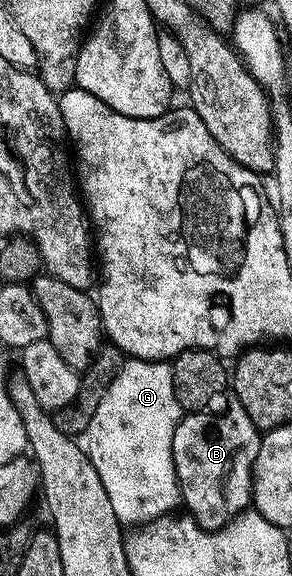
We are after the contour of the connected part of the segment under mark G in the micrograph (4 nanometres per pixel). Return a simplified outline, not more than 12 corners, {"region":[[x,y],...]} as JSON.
{"region":[[132,357],[80,442],[118,524],[178,506],[183,408],[168,362]]}

